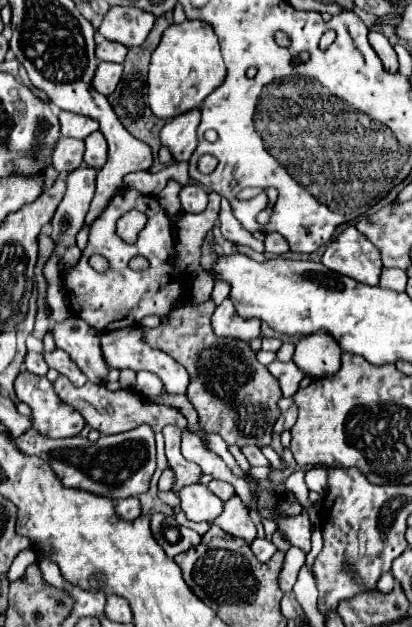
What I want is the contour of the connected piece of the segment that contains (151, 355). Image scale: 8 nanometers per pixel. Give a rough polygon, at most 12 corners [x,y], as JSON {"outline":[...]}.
{"outline":[[140,327],[102,333],[110,369],[150,371],[186,393],[186,369],[144,343]]}

